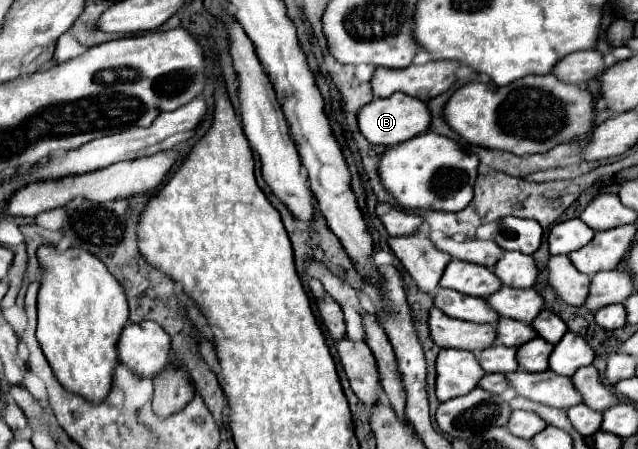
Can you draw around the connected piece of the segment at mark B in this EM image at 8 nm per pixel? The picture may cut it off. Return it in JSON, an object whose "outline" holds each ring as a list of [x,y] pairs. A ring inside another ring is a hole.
{"outline":[[[396,93],[388,99],[374,99],[372,103],[368,103],[360,113],[358,113],[358,127],[362,131],[362,135],[374,143],[374,145],[398,145],[402,141],[408,141],[424,131],[428,131],[432,123],[428,105],[420,99],[412,99],[410,95],[404,93]]]}

